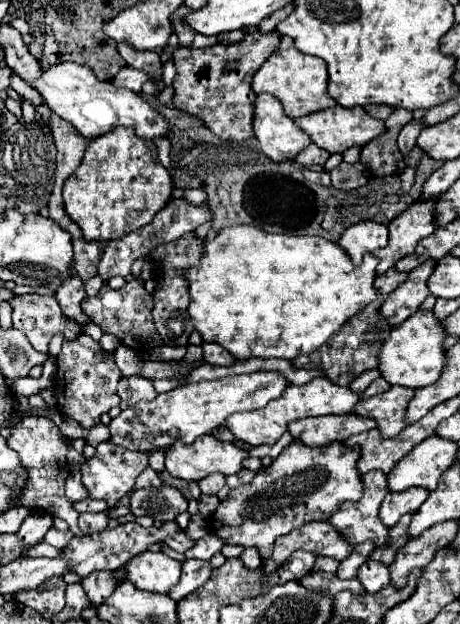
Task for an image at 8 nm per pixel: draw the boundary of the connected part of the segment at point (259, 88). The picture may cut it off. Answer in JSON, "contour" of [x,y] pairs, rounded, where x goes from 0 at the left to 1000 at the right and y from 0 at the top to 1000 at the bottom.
{"contour":[[[611,58],[602,80],[550,119],[546,141],[550,141],[554,151],[567,151],[567,147],[593,151],[611,163],[620,183],[641,192],[641,189],[667,186],[672,179],[689,179],[689,176],[707,176],[707,173],[728,170],[724,157],[715,157],[707,151],[707,131],[711,131],[711,106],[707,106],[707,99],[698,93],[689,93],[689,90],[654,87],[637,74],[633,61]]]}

